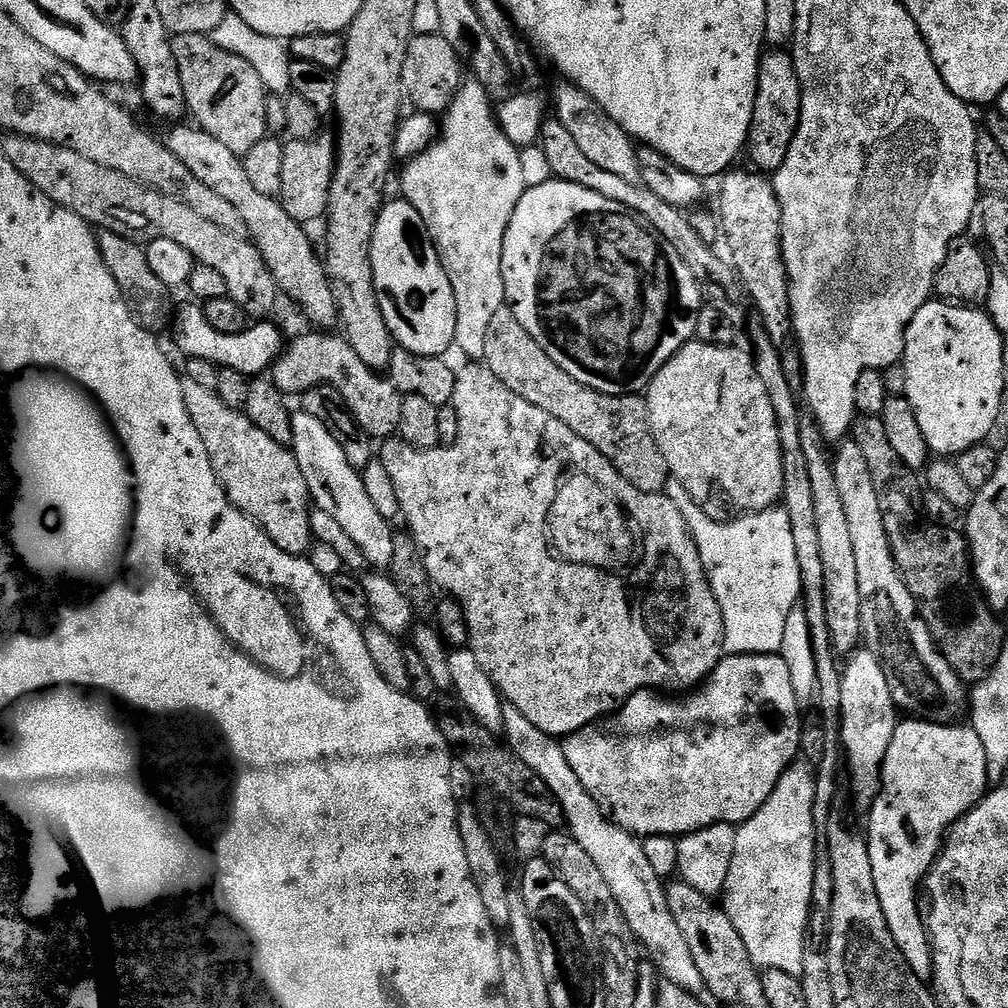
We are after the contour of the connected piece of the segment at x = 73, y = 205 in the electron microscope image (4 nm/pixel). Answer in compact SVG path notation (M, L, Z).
M8 134L3 137L2 151L6 154L9 162L31 182L33 188L42 190L48 200L54 201L58 206L62 206L68 212L78 214L80 220L85 220L91 224L93 229L122 234L122 238L135 240L137 244L146 246L158 238L170 238L178 242L178 246L183 246L185 250L190 250L193 261L196 264L205 264L213 270L218 270L222 274L222 279L226 282L228 296L238 306L246 310L250 318L268 318L276 308L276 296L278 289L276 280L272 277L272 271L266 266L262 254L252 243L251 239L243 240L230 230L222 230L222 226L214 226L210 218L202 218L190 210L182 202L170 198L166 194L156 192L152 188L145 188L143 184L134 182L126 178L126 174L118 174L118 170L110 170L106 166L98 166L98 162L90 162L90 158L82 158L69 148L63 148L60 144L52 144L49 140L35 140L29 136L17 136Z

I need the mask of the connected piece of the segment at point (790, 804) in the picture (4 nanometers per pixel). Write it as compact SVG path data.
M794 762L781 774L778 786L766 798L766 802L745 824L736 828L734 862L730 862L730 874L726 874L726 886L722 893L724 913L734 922L734 930L742 934L750 958L761 970L786 970L791 976L803 976L802 958L804 940L808 936L808 918L812 914L812 891L816 869L818 829L814 822L814 794L816 778L813 765Z

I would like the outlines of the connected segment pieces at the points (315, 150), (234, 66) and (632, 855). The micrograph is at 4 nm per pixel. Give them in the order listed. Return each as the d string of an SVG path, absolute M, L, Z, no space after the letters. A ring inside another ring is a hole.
M327 134L312 140L289 139L282 154L282 190L278 197L280 205L302 226L315 220L323 221L328 211L332 179L336 173L336 140Z
M173 35L172 49L178 62L178 74L182 74L184 79L184 103L190 116L192 112L193 118L196 119L193 121L203 128L206 134L218 138L218 142L222 142L222 146L228 147L233 154L244 157L251 148L258 146L260 140L265 139L268 132L266 102L270 93L262 78L258 78L254 66L250 66L246 58L238 58L238 54L222 50L213 42L211 35Z
M504 704L503 739L514 755L522 758L542 782L546 782L554 798L564 811L564 823L567 831L590 854L590 859L602 870L602 878L610 886L618 906L622 906L622 914L626 914L626 922L630 922L630 930L634 930L637 941L648 947L651 963L657 973L667 983L682 986L682 990L700 994L705 991L702 974L698 974L698 965L694 962L694 954L690 954L690 946L686 946L686 938L682 938L682 930L678 930L678 922L674 922L674 914L668 909L668 893L662 879L654 872L651 860L646 858L643 843L625 828L612 823L611 819L590 798L586 786L578 782L578 774L566 762L563 743L555 736L548 736L534 722L526 719L526 714L518 710L518 706Z

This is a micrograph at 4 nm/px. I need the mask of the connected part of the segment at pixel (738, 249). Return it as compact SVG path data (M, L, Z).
M732 170L719 181L719 226L723 239L728 239L732 251L730 263L744 284L747 299L756 303L759 319L764 321L770 334L770 342L782 358L782 370L786 370L786 382L800 390L804 387L804 367L800 361L800 348L796 345L796 333L792 330L792 307L788 289L788 271L780 245L780 219L783 210L776 197L776 185L767 175L755 170Z

